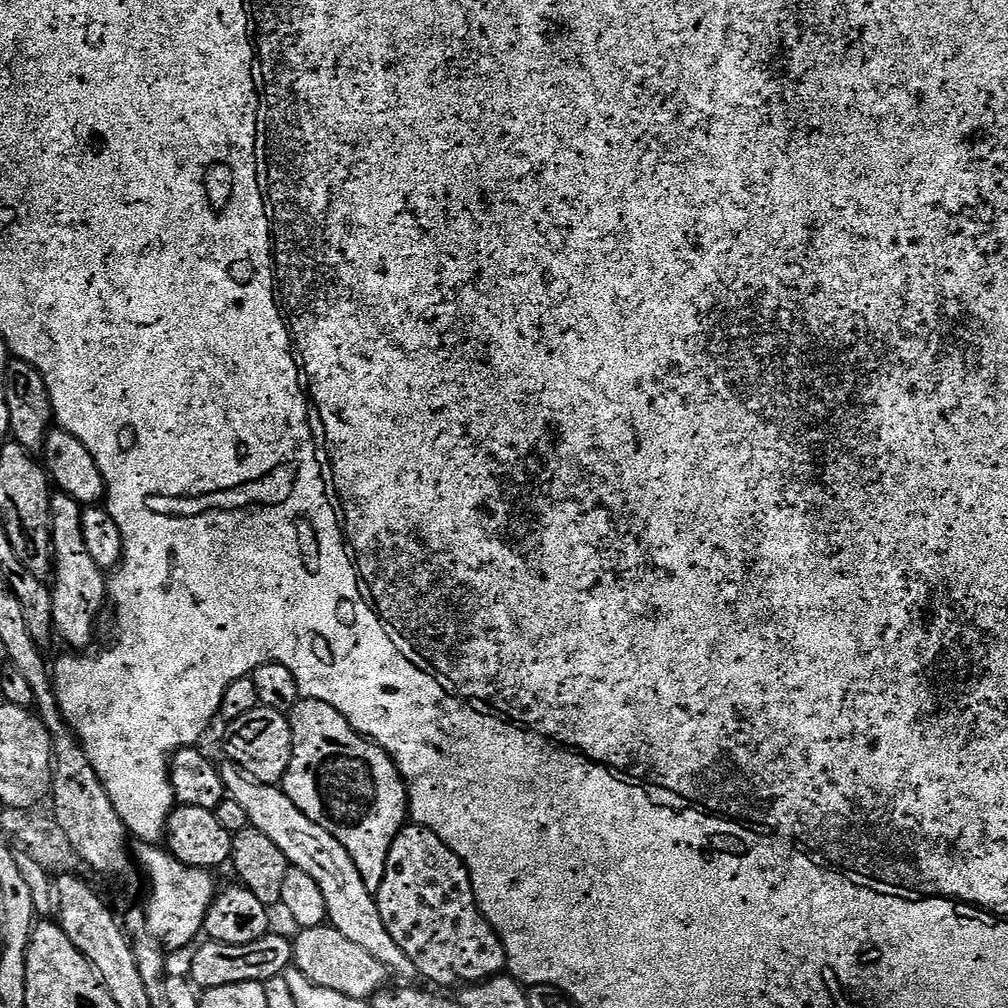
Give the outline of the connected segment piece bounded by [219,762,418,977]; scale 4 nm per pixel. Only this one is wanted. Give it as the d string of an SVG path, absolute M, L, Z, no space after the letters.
M231 762L219 765L220 777L224 783L230 800L237 803L245 811L247 823L257 828L288 858L293 869L305 872L322 890L328 899L328 917L331 927L337 928L350 942L362 946L369 954L374 954L378 962L382 962L393 973L400 976L416 976L417 969L412 957L400 947L396 935L392 933L388 923L382 918L380 905L376 903L373 889L366 886L364 876L358 870L354 858L318 822L306 818L294 802L285 794L283 787L274 784L260 784L240 771L239 766Z

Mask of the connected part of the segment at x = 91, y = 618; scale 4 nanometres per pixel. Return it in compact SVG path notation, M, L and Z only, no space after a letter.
M57 491L52 498L52 546L54 551L54 577L56 576L56 584L53 583L51 585L52 591L52 600L53 600L53 608L52 608L52 622L55 628L55 631L58 633L58 636L61 636L62 639L65 640L66 643L69 644L69 649L72 650L88 650L88 648L92 644L92 639L96 636L96 623L100 620L100 611L104 608L104 603L107 605L110 600L110 584L106 579L105 569L102 569L98 566L98 562L94 562L94 558L90 556L90 550L87 549L86 546L86 538L82 532L83 526L83 518L84 514L82 511L82 505L76 501L74 498L70 498L66 493Z

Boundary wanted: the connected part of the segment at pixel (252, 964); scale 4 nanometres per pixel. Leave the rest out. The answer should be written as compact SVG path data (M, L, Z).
M269 934L258 938L258 942L246 942L242 946L230 946L217 940L208 940L204 945L201 943L192 956L192 984L197 989L207 990L218 986L230 986L234 982L267 982L276 976L285 975L294 964L294 944L289 937L287 940L284 936L276 935Z

